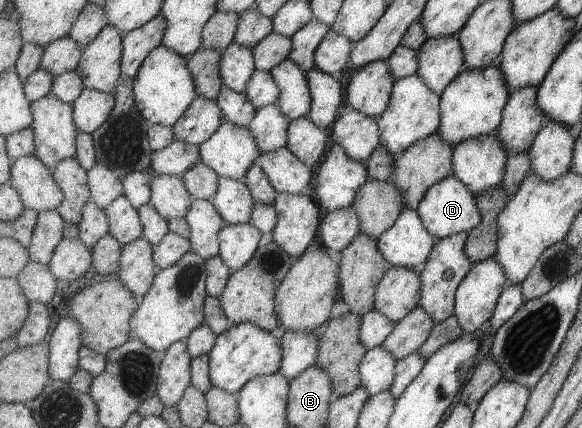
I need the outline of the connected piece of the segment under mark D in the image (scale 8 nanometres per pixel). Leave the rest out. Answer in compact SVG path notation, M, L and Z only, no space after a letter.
M452 175L430 187L419 204L419 213L429 231L432 231L437 240L461 233L469 233L483 222L483 214L477 205L476 196L468 185L460 180L459 176Z

